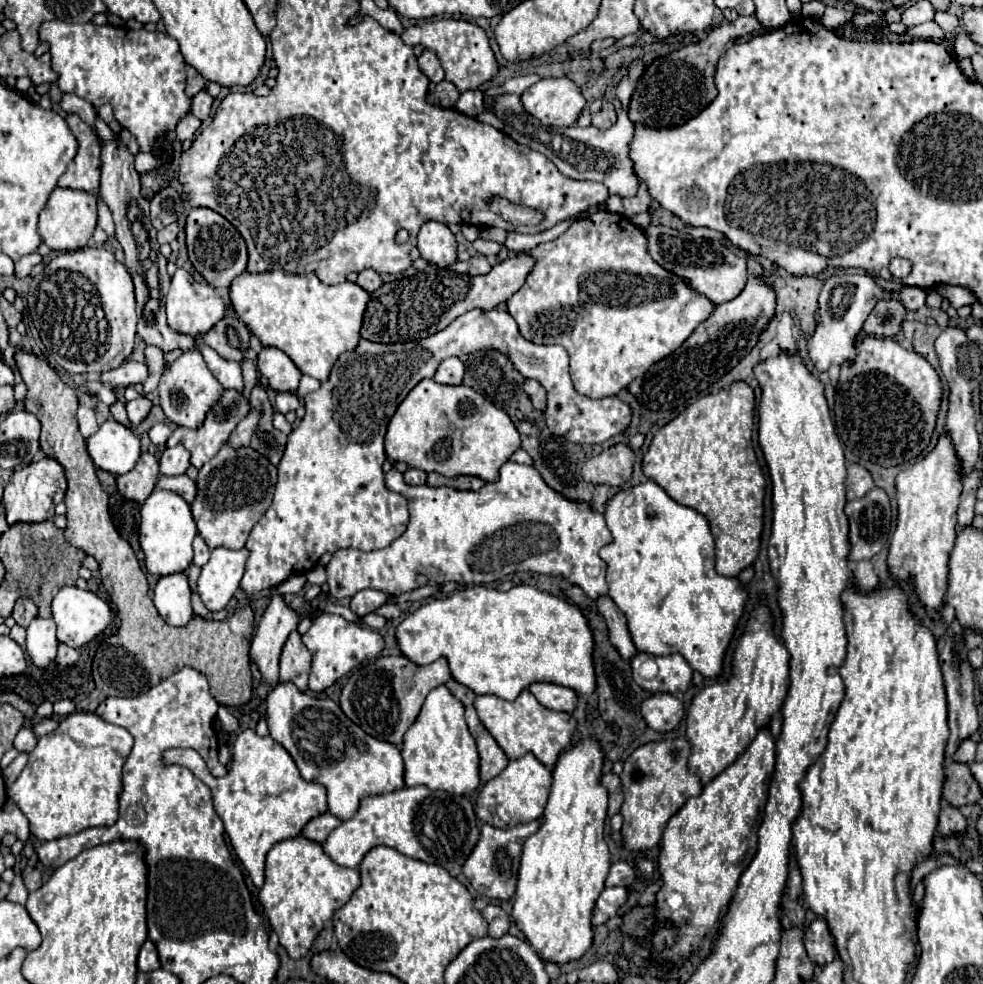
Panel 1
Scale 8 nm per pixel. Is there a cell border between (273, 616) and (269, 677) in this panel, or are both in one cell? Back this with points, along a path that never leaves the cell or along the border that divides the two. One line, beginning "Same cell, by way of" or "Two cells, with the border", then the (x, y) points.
Same cell, by way of (272, 635), (273, 664)

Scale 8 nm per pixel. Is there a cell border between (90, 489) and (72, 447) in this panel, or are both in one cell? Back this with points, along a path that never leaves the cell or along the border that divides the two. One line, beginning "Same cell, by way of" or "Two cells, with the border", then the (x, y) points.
Same cell, by way of (81, 467)

